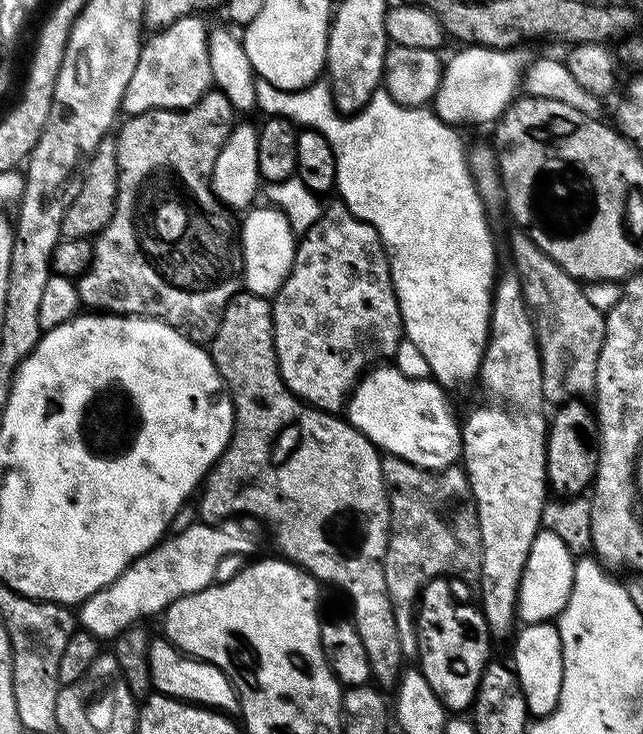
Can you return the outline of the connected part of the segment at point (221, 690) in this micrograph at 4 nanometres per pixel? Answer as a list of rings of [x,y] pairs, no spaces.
[[[167,638],[159,639],[153,639],[148,649],[152,687],[159,695],[172,696],[176,700],[186,700],[189,704],[200,705],[201,708],[214,708],[225,714],[237,711],[236,687],[228,681],[227,674],[208,660],[185,656]]]

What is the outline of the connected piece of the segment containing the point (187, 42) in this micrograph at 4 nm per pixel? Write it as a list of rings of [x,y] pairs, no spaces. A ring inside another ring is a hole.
[[[193,14],[191,16],[183,16],[182,18],[178,18],[177,20],[175,20],[173,22],[173,24],[171,24],[170,26],[166,26],[165,28],[161,28],[161,29],[156,30],[156,31],[153,31],[151,33],[152,38],[149,40],[149,42],[148,42],[148,39],[147,39],[147,42],[143,45],[143,47],[141,47],[140,57],[138,58],[138,62],[134,66],[134,74],[130,74],[130,86],[126,86],[126,94],[124,95],[124,103],[122,105],[122,108],[123,108],[123,111],[125,113],[127,113],[128,116],[137,116],[138,114],[142,114],[143,112],[149,112],[150,110],[158,110],[162,106],[161,101],[163,101],[163,103],[165,105],[168,105],[168,106],[175,105],[175,107],[177,107],[177,108],[189,108],[190,106],[194,106],[195,104],[197,104],[198,101],[201,100],[203,98],[203,96],[205,96],[205,94],[208,91],[210,91],[210,89],[213,87],[213,83],[212,83],[212,71],[210,70],[210,54],[208,53],[208,34],[209,34],[210,28],[209,28],[209,25],[207,25],[207,26],[204,25],[203,22],[200,21],[200,20],[203,20],[203,19],[201,19],[201,17],[199,15],[196,15],[196,14]],[[155,92],[160,92],[160,96],[164,100],[161,100],[161,101],[160,100],[147,100],[147,98],[144,97],[144,96],[152,96],[152,95],[155,94]]]

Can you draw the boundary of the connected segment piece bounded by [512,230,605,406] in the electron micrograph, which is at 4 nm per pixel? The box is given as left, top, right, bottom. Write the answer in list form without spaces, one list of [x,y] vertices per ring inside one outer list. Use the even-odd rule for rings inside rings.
[[[522,230],[513,231],[512,260],[516,263],[514,275],[520,280],[524,301],[528,303],[528,313],[532,316],[532,325],[536,331],[536,349],[540,352],[542,366],[542,390],[545,401],[549,405],[559,406],[567,401],[584,398],[596,387],[596,367],[598,354],[604,341],[604,317],[590,302],[585,285],[581,281],[570,278],[550,254],[543,252]]]

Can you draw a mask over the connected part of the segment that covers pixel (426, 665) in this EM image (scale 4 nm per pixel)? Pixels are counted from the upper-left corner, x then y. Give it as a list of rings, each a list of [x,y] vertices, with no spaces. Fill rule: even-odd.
[[[432,588],[425,590],[416,612],[416,652],[420,656],[418,670],[426,682],[430,682],[430,690],[438,694],[445,709],[456,714],[463,713],[460,712],[463,708],[464,711],[471,709],[482,670],[490,662],[488,640],[488,623],[475,603],[459,604],[448,596],[436,597]]]

